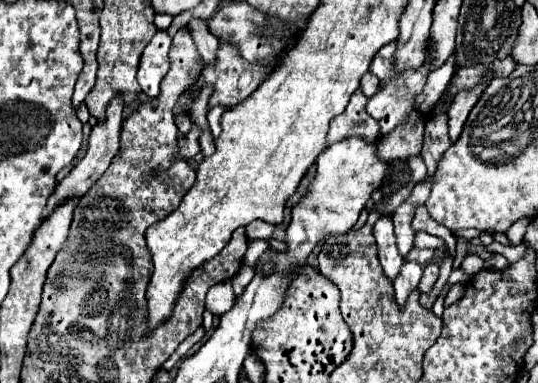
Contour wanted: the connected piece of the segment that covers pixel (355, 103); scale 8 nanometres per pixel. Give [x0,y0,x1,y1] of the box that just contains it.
[326,89,380,145]

